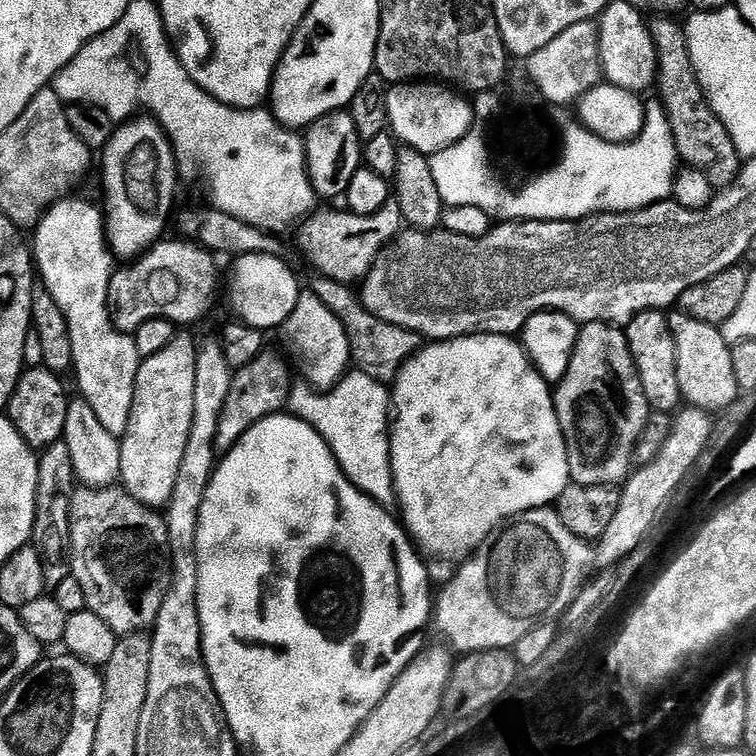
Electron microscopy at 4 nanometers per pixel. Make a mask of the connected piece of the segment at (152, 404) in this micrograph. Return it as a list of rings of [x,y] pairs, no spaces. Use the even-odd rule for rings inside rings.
[[[177,331],[168,346],[158,354],[145,356],[140,361],[134,386],[134,406],[130,410],[130,426],[120,440],[120,479],[124,491],[147,508],[163,509],[174,494],[178,469],[190,426],[194,422],[194,370],[198,340],[190,331]]]

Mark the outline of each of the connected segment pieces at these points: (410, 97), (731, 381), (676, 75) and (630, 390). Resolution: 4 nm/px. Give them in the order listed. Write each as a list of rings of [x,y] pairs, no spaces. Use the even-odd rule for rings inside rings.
[[[409,82],[389,87],[387,114],[393,135],[407,147],[431,156],[460,141],[474,126],[475,109],[457,91],[436,82]]]
[[[682,311],[668,316],[668,325],[674,334],[674,346],[678,354],[678,386],[681,397],[693,408],[703,408],[709,414],[719,414],[730,407],[741,395],[734,378],[732,345],[726,342],[723,331],[717,325],[698,322]]]
[[[672,18],[653,19],[650,27],[658,58],[658,99],[668,115],[677,157],[683,163],[685,160],[688,163],[685,165],[691,171],[701,172],[712,183],[713,189],[729,188],[741,170],[742,154],[736,149],[734,138],[730,138],[726,126],[718,118],[718,114],[714,114],[704,97],[690,58],[688,33],[681,25],[679,28]]]
[[[603,320],[583,325],[570,366],[555,385],[554,399],[566,442],[571,483],[623,485],[633,471],[636,443],[650,415],[636,363],[630,354],[627,331]]]

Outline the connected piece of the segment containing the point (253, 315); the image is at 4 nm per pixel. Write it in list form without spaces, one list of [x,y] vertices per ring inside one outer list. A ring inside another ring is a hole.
[[[242,255],[233,262],[230,272],[230,304],[237,316],[243,323],[252,328],[269,330],[268,328],[281,327],[284,321],[290,316],[297,302],[300,293],[300,285],[295,274],[285,263],[286,260],[272,255]]]

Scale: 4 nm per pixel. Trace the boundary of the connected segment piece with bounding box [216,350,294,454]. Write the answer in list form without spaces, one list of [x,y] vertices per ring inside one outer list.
[[[264,350],[246,366],[235,369],[232,385],[226,394],[226,402],[222,406],[218,422],[217,453],[229,452],[238,443],[240,436],[246,434],[246,430],[250,430],[250,426],[265,420],[267,416],[275,416],[285,411],[290,400],[294,377],[288,373],[289,361],[283,355],[280,356],[275,356],[270,350]]]

